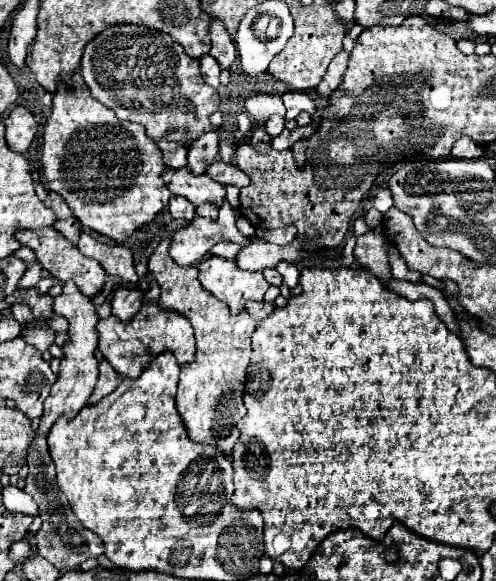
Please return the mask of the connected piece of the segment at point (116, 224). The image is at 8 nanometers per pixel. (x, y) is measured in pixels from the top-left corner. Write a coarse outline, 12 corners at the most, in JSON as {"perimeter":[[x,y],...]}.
{"perimeter":[[59,81],[43,173],[123,243],[169,203],[145,127]]}

